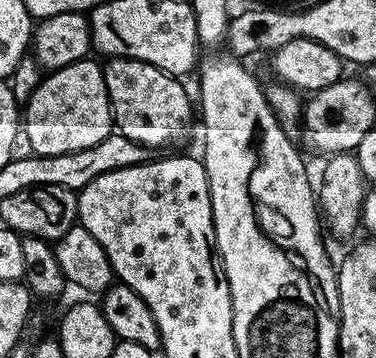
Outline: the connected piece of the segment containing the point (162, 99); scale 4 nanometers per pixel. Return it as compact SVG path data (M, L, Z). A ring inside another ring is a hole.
M108 58L102 64L105 89L111 102L113 127L129 141L148 149L167 147L187 131L193 99L187 96L176 76L165 73L145 61Z

